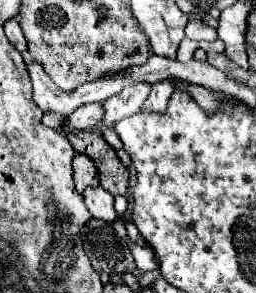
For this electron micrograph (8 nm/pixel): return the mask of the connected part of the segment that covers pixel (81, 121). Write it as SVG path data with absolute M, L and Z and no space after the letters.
M100 103L82 105L80 109L76 109L74 113L70 113L66 117L66 125L60 131L66 135L68 129L92 129L98 125L100 117L102 117L102 105Z

